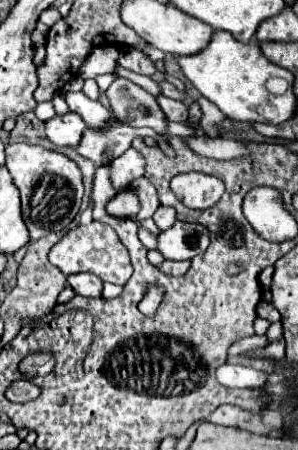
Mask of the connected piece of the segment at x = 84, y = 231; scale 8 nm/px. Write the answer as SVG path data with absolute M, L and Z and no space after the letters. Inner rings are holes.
M92 221L90 225L80 225L72 231L68 231L50 251L50 261L64 273L64 275L72 275L72 273L94 273L96 277L100 277L102 281L114 283L114 285L126 285L126 281L132 277L132 265L130 265L130 255L126 251L126 247L120 243L120 239L116 237L116 233L100 223L100 221Z

